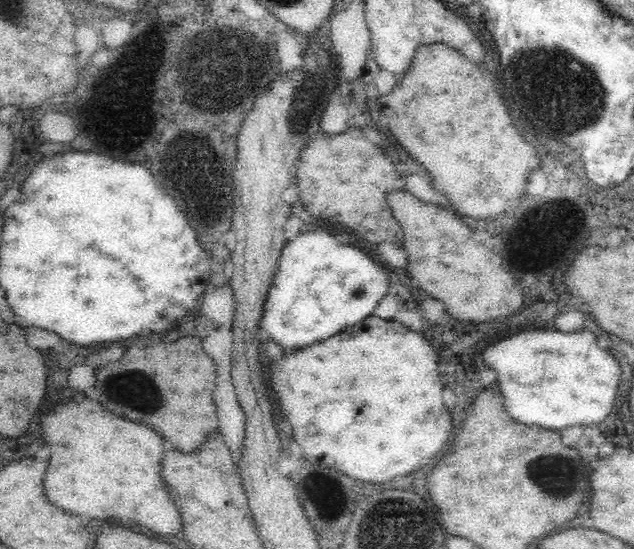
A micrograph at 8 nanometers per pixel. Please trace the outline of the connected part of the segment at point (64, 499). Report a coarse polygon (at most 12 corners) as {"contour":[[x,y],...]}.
{"contour":[[101,403],[51,405],[49,503],[161,531],[163,441]]}

